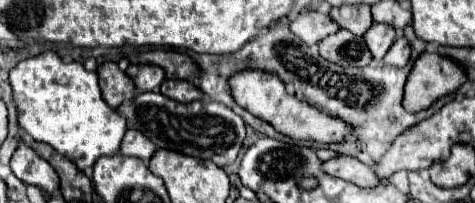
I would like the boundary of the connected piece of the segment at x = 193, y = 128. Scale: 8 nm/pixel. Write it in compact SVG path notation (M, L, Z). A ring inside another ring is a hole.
M144 92L120 104L118 112L128 120L128 128L138 128L144 132L156 144L156 148L168 148L202 160L212 160L216 166L232 164L246 138L244 120L218 102L198 100L182 104L168 100L160 92Z

